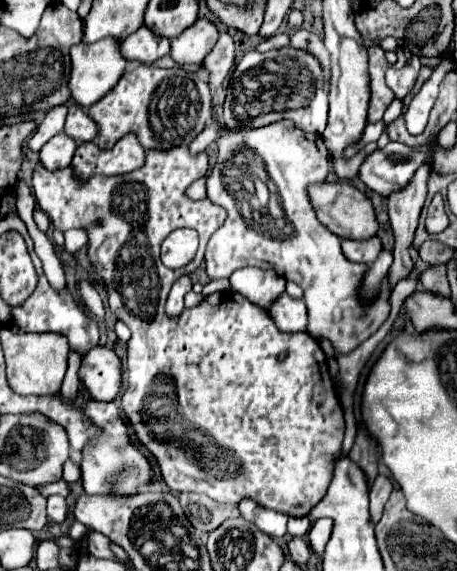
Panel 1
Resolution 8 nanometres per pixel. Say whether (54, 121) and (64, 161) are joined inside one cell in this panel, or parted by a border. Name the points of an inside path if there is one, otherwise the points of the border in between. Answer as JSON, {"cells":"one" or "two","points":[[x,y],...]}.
{"cells":"two","points":[[39,152],[47,142],[50,142],[50,139],[63,132]]}

